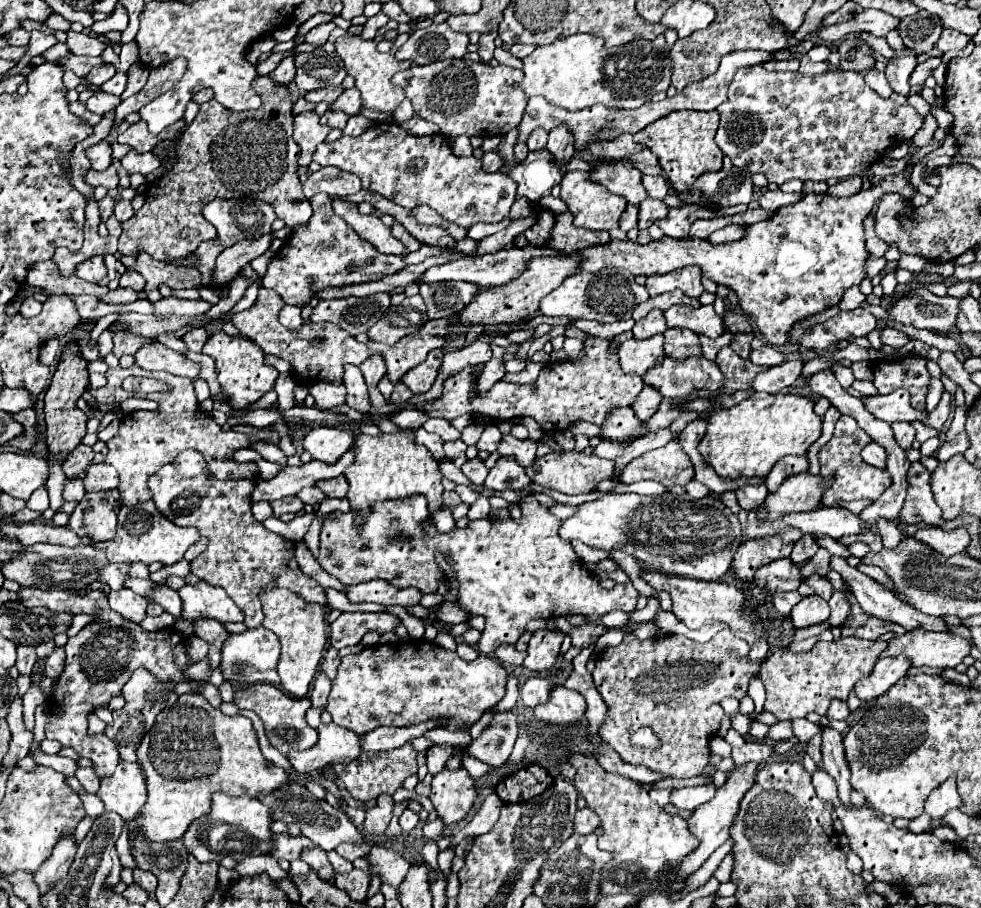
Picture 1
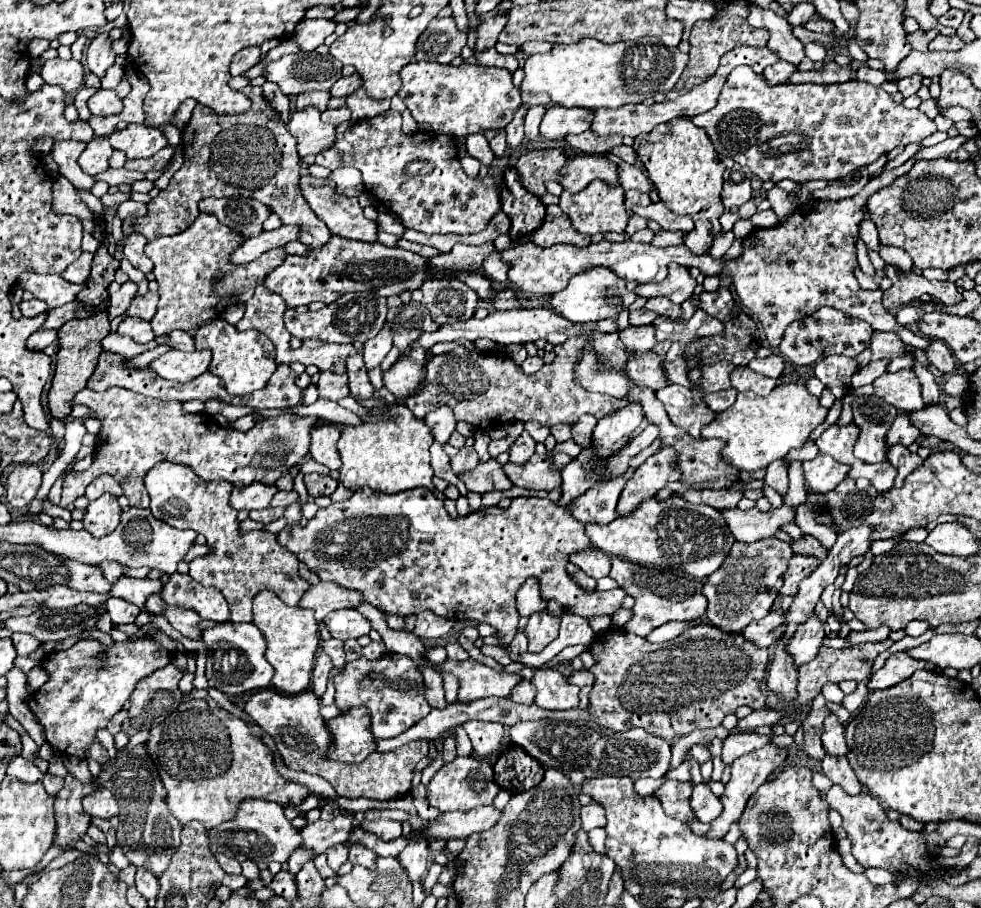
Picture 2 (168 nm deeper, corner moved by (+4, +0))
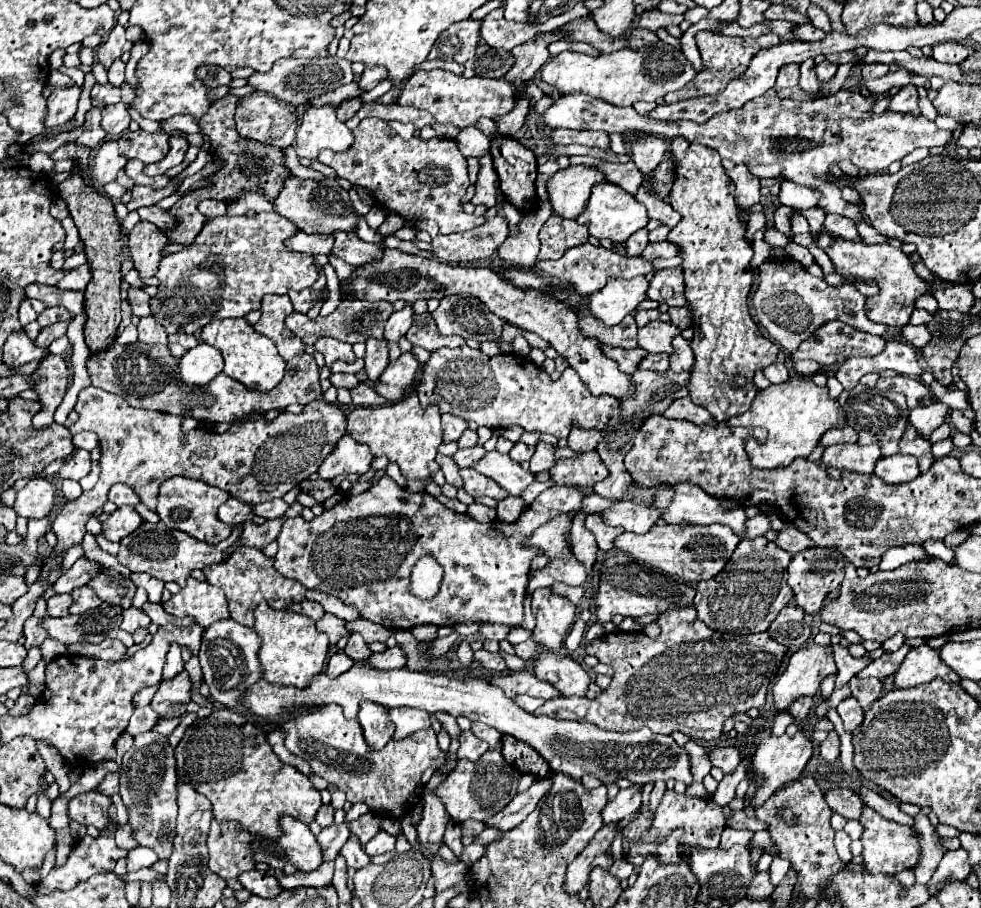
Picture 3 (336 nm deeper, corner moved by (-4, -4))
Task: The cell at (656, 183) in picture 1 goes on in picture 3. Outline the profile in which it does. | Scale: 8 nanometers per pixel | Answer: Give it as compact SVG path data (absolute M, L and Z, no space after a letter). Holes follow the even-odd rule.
M602 161L596 167L600 173L604 173L608 183L616 183L618 187L622 187L624 191L628 191L630 195L636 195L638 187L642 185L642 175L638 171L638 167L628 161L628 163L610 163L610 161Z

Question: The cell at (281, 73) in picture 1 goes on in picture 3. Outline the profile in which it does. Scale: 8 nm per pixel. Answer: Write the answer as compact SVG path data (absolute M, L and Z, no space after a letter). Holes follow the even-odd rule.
M256 91L252 95L246 95L238 101L238 107L236 107L236 129L242 139L252 139L258 143L268 143L268 145L276 145L284 149L296 137L296 123L298 123L296 107L292 107L290 103L278 101L276 97L268 93Z

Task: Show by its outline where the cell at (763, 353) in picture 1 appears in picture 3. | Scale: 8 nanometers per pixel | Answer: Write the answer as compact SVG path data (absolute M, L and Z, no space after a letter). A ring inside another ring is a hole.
M774 363L774 365L770 365L770 367L764 369L764 377L770 383L784 383L788 379L788 369L782 363Z

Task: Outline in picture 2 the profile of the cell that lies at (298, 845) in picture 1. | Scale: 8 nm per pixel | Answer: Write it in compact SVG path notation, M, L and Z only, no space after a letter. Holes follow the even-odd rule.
M338 815L332 821L316 821L308 823L304 829L300 829L300 835L304 843L300 849L308 849L314 853L324 853L328 847L344 843L348 839L348 833L352 831L354 823L348 815Z

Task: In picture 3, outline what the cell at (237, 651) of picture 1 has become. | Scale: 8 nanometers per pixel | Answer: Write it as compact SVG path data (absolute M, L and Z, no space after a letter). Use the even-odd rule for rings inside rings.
M234 619L228 621L216 621L204 631L202 637L202 649L200 649L200 665L204 673L204 683L210 687L212 701L222 703L224 707L234 707L240 699L240 695L262 677L260 661L258 661L258 649L260 639L254 629L248 629L246 625L236 623Z

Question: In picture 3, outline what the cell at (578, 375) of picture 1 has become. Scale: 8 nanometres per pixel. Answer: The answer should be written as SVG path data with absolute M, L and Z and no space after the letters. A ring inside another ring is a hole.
M458 347L458 349L440 349L430 355L430 359L422 367L422 377L418 381L418 397L420 403L426 407L428 403L434 403L440 407L442 413L452 413L456 417L462 417L466 421L476 421L478 425L490 427L490 429L504 429L510 425L520 425L524 431L538 431L538 433L550 433L554 437L566 439L572 421L578 423L582 429L604 429L610 417L618 415L618 399L612 399L608 395L594 397L588 387L580 381L576 371L568 367L560 379L552 381L550 375L536 367L532 361L520 355L512 353L500 353L494 357L484 355L480 349L470 347Z

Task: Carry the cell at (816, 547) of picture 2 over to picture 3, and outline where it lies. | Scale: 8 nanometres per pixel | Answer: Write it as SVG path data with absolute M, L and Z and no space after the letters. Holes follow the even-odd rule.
M788 523L788 525L778 533L776 543L778 543L778 547L782 547L784 551L788 551L788 553L792 553L792 555L798 553L798 551L804 551L804 549L812 547L812 541L810 541L804 533L800 533L792 523Z

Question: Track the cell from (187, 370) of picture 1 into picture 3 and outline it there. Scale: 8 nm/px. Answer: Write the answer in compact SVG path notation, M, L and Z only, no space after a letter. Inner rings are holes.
M200 343L180 359L180 375L186 385L206 385L224 369L224 359L216 347Z

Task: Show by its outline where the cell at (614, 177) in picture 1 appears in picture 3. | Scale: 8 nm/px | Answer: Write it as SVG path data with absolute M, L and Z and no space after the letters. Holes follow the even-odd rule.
M568 167L548 179L546 191L552 205L552 213L564 219L578 219L584 211L594 183L604 181L604 175L592 167Z

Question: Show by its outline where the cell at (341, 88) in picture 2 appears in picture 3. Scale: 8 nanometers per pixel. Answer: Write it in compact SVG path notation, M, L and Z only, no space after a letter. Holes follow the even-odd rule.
M366 67L364 73L360 75L360 81L358 85L364 89L364 91L370 91L374 89L380 81L384 81L384 67Z

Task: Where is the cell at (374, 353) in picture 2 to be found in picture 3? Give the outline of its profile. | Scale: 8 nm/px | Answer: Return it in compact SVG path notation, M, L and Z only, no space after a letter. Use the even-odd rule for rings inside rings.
M410 303L404 309L394 311L386 323L386 329L384 329L386 341L398 341L408 331L408 327L412 325L412 317L414 317L414 311L412 311Z

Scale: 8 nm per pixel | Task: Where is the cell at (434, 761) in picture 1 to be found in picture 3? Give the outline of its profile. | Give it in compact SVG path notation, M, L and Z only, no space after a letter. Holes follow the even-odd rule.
M462 731L460 737L458 737L458 741L460 741L460 747L458 747L458 759L466 757L466 759L470 759L470 761L476 761L482 753L486 753L486 751L490 749L488 743L476 739L476 737L472 735L472 731Z

